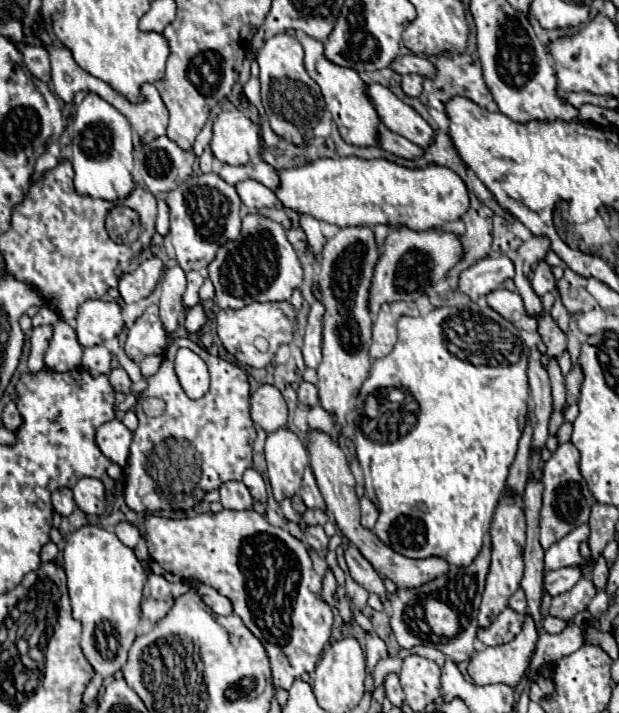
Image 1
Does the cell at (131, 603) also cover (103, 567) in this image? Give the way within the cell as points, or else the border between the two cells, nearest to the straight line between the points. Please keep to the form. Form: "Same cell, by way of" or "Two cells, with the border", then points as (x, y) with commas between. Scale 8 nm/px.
Same cell, by way of (116, 584)

